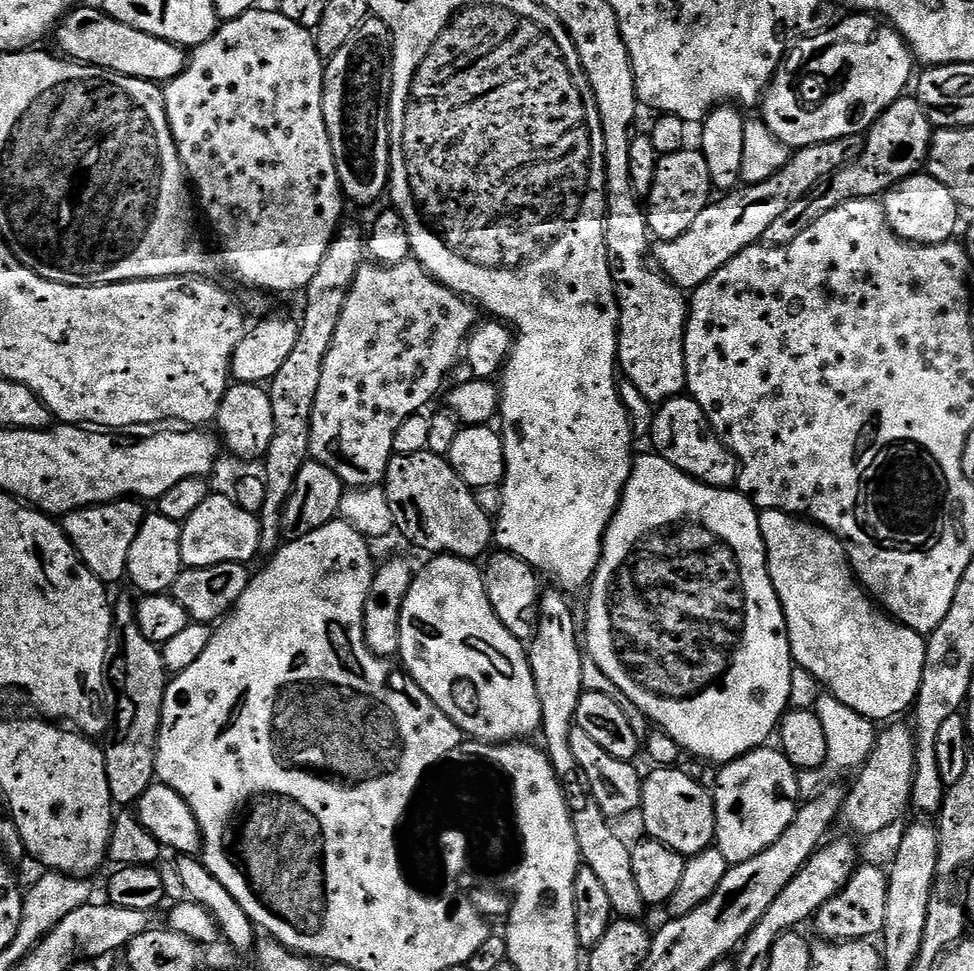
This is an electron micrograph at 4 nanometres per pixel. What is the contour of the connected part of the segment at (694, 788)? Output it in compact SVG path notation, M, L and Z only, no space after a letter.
M680 766L675 767L653 767L649 776L645 775L642 780L642 798L638 809L638 816L644 819L644 828L649 837L674 850L684 857L697 856L702 850L713 847L718 836L718 808L712 805L713 793L700 785L695 775L683 772Z

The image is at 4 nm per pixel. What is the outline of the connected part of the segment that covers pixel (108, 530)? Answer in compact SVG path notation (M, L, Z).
M125 498L110 504L92 504L63 517L62 527L68 541L82 558L84 565L106 586L113 586L128 574L130 545L138 538L138 530L146 515L145 505L135 498Z

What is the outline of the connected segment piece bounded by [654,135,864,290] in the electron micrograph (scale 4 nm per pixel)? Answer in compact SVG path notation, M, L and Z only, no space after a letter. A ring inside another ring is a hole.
M847 136L841 140L831 140L815 144L809 148L793 151L786 166L778 170L766 182L749 184L713 199L708 207L694 218L690 230L673 240L662 240L655 245L654 263L673 284L681 290L694 290L702 286L730 258L746 250L751 244L763 241L766 229L794 202L807 196L821 182L833 176L839 168L846 167L860 157L864 149L864 136Z

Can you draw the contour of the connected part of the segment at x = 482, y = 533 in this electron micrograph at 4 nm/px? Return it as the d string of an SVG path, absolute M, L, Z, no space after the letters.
M430 451L410 454L409 456L393 455L382 481L386 502L390 502L390 514L394 514L395 531L401 532L416 548L428 554L457 556L463 560L475 561L489 551L494 544L494 520L484 512L476 500L477 493L468 487L455 470L448 465L443 456L436 456Z

